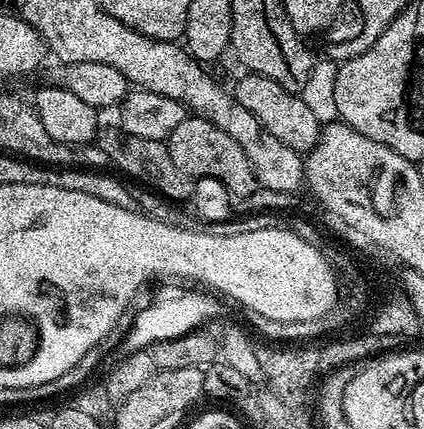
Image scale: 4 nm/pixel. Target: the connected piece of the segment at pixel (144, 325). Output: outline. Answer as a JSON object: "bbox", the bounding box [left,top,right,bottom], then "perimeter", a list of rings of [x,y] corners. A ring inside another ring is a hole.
{"bbox":[116,286,230,357],"perimeter":[[[164,286],[153,296],[151,304],[139,312],[129,330],[123,333],[116,346],[119,357],[148,350],[158,342],[178,339],[193,330],[201,329],[210,324],[208,322],[224,315],[230,307],[225,299],[207,289],[190,290],[188,288],[191,287],[188,286],[181,288],[184,288],[181,292],[170,292],[169,288]]]}

